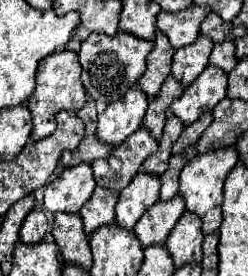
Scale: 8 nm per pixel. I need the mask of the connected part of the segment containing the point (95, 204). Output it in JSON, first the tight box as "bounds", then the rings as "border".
{"bounds":[79,186,117,236],"border":[[[99,186],[95,188],[93,196],[85,202],[85,206],[79,212],[87,236],[91,236],[95,228],[115,222],[115,204],[117,204],[115,192],[107,192],[105,188]]]}

